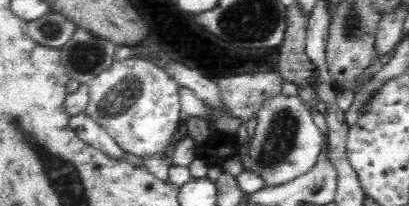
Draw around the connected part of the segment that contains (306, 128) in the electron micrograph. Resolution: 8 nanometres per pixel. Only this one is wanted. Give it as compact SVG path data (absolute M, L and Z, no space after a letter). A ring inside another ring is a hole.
M284 94L267 100L261 106L254 119L258 120L256 133L252 140L247 171L254 171L266 186L281 186L310 172L322 152L322 135L313 120L313 114L300 97L288 97Z

